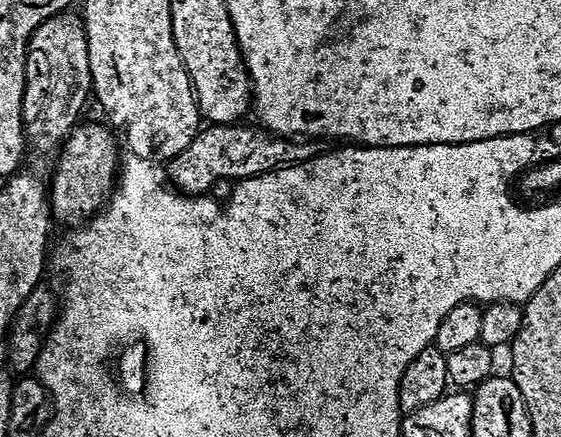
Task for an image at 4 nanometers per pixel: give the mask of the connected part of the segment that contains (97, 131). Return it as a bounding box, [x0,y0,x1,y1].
[50,124,122,222]

